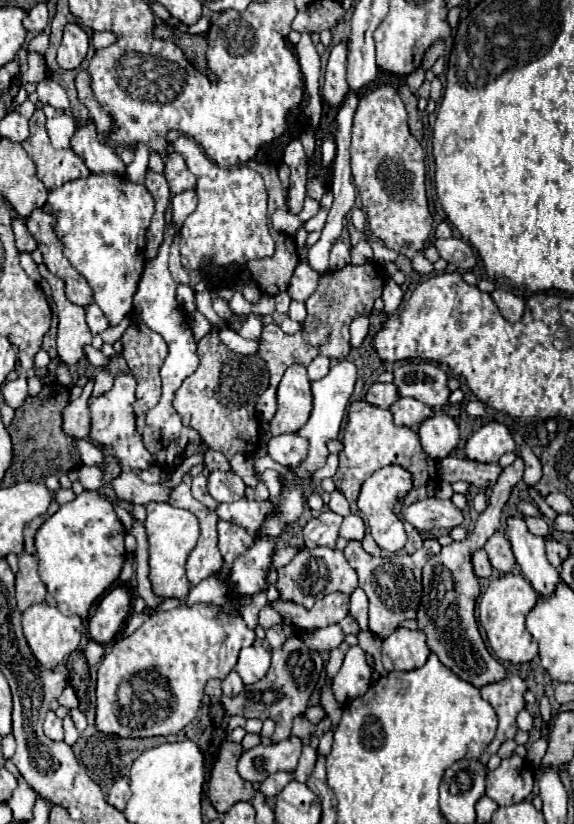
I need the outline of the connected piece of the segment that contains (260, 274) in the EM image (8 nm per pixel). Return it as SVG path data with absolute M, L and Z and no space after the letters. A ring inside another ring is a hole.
M270 230L270 234L276 242L274 256L262 260L250 260L246 266L250 270L252 280L258 284L260 292L276 296L288 288L292 272L296 270L296 264L300 260L292 236L278 234L274 230Z

